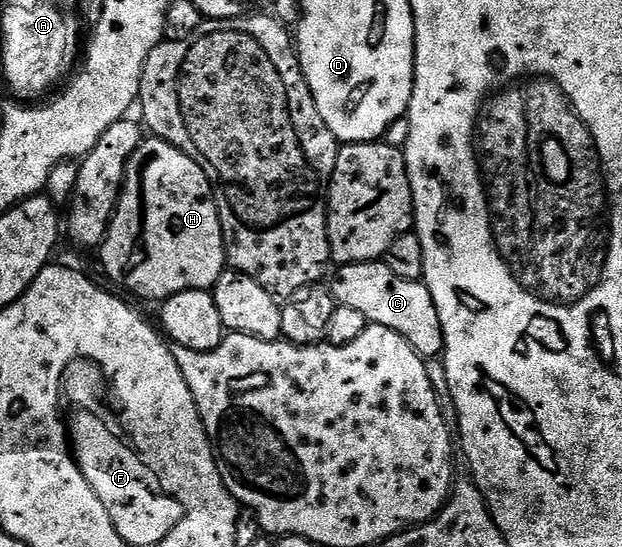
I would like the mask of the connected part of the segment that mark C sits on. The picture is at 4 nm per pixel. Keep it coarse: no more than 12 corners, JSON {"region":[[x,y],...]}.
{"region":[[382,260],[338,266],[339,306],[392,328],[422,358],[446,341],[425,281]]}

